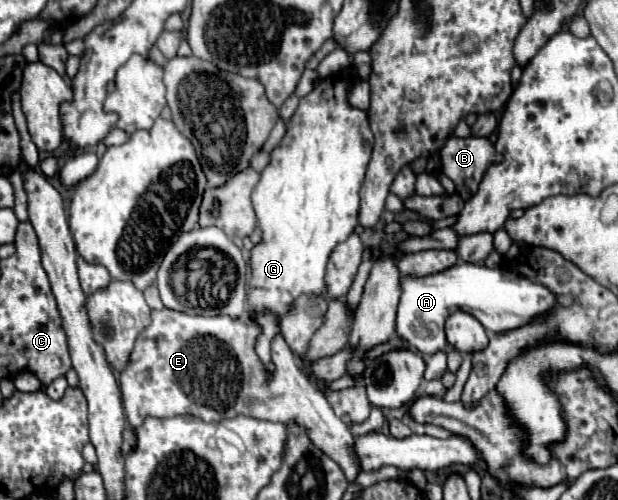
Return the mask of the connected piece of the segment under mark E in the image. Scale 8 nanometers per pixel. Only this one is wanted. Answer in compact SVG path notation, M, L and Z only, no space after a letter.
M170 308L154 310L152 324L138 336L136 346L132 350L130 362L120 376L124 412L128 422L136 428L142 424L146 416L178 416L178 414L192 414L206 422L218 422L224 418L234 416L250 416L258 420L272 420L272 422L298 422L306 428L310 440L328 454L334 462L340 464L348 482L354 482L356 476L362 472L362 464L358 454L354 452L354 434L350 432L348 424L344 424L330 408L328 400L306 380L302 370L296 364L294 354L290 352L284 338L278 334L272 342L272 360L276 364L274 378L268 382L262 362L254 352L254 344L258 338L256 326L244 326L244 330L236 330L236 322L220 322L220 316L190 316L186 312L174 312Z

